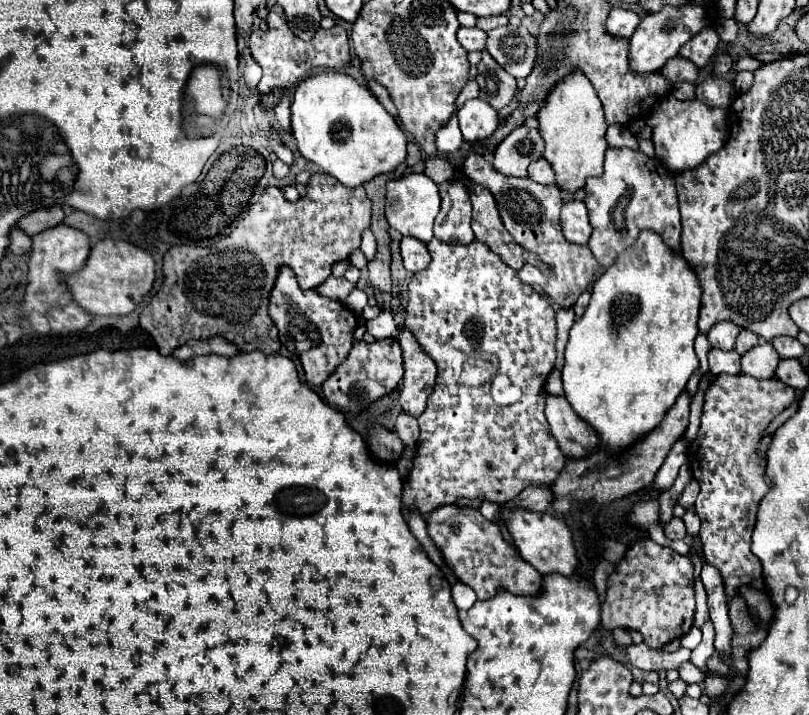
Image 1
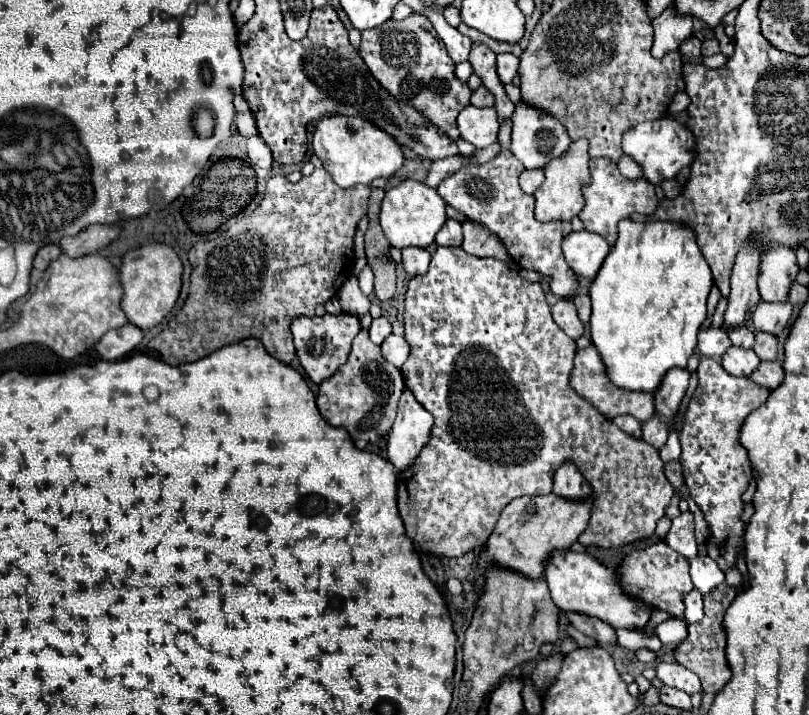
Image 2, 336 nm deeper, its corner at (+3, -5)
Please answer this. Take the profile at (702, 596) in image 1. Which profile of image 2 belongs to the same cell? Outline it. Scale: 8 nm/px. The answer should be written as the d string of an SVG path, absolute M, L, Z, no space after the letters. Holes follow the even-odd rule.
M682 512L672 520L672 528L666 536L666 542L672 550L682 554L686 560L696 558L698 554L698 544L694 540L694 520L692 512Z

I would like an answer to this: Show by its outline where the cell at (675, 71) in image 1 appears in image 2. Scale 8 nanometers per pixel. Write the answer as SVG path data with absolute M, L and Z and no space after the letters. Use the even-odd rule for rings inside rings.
M672 6L660 18L654 18L652 24L654 24L654 46L652 46L654 58L664 58L668 52L678 50L680 42L692 36L692 20L676 18L676 14L672 14Z

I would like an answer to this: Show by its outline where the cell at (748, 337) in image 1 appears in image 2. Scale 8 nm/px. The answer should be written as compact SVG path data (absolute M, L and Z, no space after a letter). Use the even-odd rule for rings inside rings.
M738 326L738 328L728 330L728 338L732 340L732 346L738 346L738 348L748 350L754 346L754 334L746 326Z

